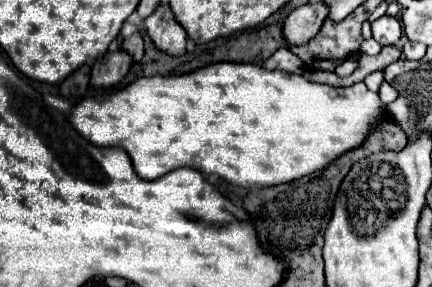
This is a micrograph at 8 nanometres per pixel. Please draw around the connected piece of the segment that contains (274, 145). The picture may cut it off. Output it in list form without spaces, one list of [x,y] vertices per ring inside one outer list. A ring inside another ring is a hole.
[[[214,63],[182,75],[140,77],[112,95],[84,99],[70,109],[68,121],[80,137],[96,147],[124,149],[136,173],[148,181],[178,167],[194,167],[200,173],[216,173],[240,187],[270,187],[314,173],[360,145],[382,113],[384,103],[364,83],[330,87],[312,83],[304,75],[266,71],[252,63]]]

